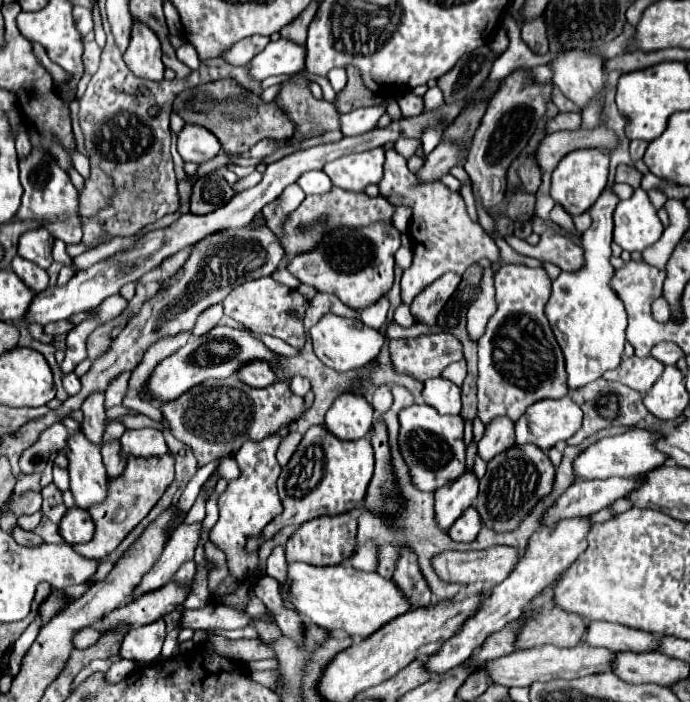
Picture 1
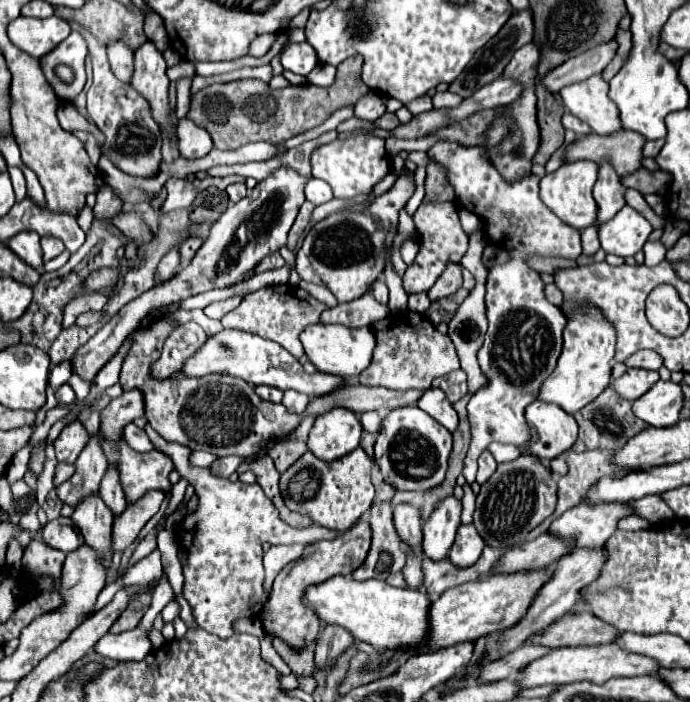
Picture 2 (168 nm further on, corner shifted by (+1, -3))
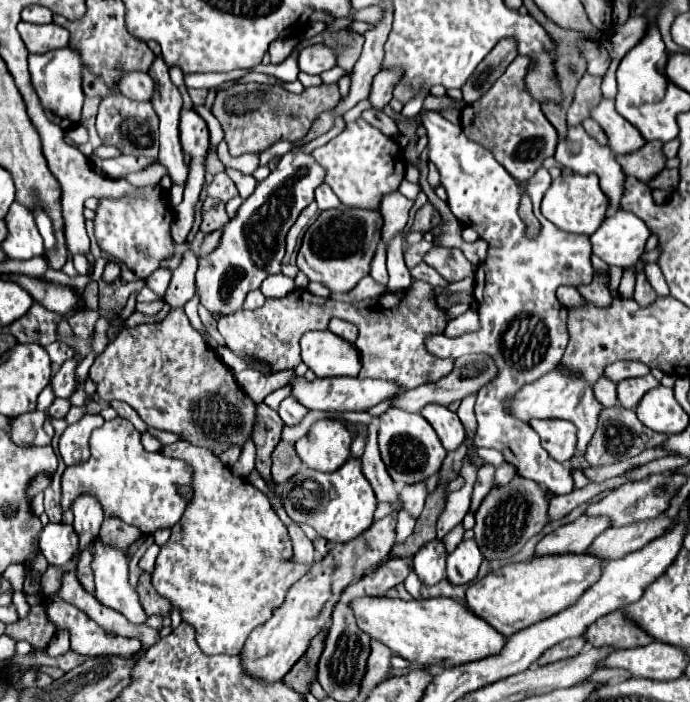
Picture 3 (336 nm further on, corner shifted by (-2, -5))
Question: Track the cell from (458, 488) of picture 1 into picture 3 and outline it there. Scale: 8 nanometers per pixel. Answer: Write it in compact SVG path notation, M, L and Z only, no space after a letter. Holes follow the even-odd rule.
M435 538L431 544L425 544L415 556L413 556L413 570L419 574L423 584L437 584L445 578L445 560L447 550L443 540Z

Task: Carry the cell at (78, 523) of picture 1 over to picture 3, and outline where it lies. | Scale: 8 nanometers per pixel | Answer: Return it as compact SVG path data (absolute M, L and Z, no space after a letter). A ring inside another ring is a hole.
M47 524L41 530L41 552L53 566L65 566L71 556L79 550L79 536L75 536L73 526L67 524Z

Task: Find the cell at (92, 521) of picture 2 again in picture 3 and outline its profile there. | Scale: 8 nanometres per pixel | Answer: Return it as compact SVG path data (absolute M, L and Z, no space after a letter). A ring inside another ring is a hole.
M97 536L89 548L93 552L93 574L95 574L95 596L101 604L121 612L127 620L143 624L147 620L135 588L129 584L129 568L125 552L107 548Z

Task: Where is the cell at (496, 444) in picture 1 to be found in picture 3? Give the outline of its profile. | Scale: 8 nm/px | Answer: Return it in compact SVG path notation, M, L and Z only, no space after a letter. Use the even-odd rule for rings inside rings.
M485 464L478 470L475 492L473 492L471 498L471 510L477 510L481 500L490 492L494 482L495 469L495 466Z

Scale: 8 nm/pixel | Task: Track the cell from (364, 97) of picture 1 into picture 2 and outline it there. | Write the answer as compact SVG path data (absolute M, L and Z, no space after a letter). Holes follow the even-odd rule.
M352 56L338 66L336 82L332 86L320 88L314 84L288 86L284 90L272 90L262 80L236 80L226 84L212 84L192 96L192 108L188 118L202 126L218 150L236 150L250 142L270 142L282 144L284 140L320 126L332 110L346 104L356 104L360 96L368 92L368 86L360 80L362 58Z

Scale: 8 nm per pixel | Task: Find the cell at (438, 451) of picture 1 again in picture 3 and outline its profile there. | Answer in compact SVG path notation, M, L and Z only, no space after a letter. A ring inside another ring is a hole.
M389 408L385 414L381 414L379 450L387 472L397 486L425 482L441 470L441 464L447 456L447 450L443 448L443 444L439 444L439 436L435 436L431 424L427 424L421 414L411 414L399 408Z

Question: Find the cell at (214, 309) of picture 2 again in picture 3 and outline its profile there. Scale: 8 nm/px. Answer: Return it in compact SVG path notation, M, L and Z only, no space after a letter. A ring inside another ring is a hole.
M251 290L251 292L247 294L247 300L243 302L243 310L255 310L255 308L259 308L263 302L265 302L263 292L261 292L261 290Z

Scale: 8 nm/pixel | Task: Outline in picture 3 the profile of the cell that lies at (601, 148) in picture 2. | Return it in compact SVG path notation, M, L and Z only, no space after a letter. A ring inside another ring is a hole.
M657 140L645 142L645 146L641 146L639 150L617 156L617 162L621 164L627 176L633 176L641 182L649 182L665 168L665 156L661 154L661 146L663 142Z

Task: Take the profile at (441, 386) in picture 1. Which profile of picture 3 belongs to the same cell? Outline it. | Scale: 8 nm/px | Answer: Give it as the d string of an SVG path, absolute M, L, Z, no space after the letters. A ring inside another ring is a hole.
M427 404L421 410L421 416L435 428L435 432L447 452L455 450L463 442L465 428L463 428L459 416L455 412L451 412L447 406Z

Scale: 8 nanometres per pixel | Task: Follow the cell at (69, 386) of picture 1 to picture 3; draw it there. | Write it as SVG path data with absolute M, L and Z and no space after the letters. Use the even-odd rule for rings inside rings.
M55 398L55 402L51 404L51 408L47 410L53 418L63 418L67 412L69 412L69 408L71 408L71 402L69 402L69 398Z

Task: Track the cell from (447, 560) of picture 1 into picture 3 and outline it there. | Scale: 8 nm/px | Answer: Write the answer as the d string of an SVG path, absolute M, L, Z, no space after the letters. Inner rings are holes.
M581 516L571 524L565 524L539 540L535 546L535 556L555 556L563 552L585 552L587 546L607 530L609 518L589 518Z

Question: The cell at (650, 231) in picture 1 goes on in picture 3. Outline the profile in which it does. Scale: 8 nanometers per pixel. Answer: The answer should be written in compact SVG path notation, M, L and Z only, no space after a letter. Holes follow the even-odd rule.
M617 210L609 214L599 230L591 236L593 254L611 266L633 268L645 252L645 242L651 236L647 224L631 212Z

